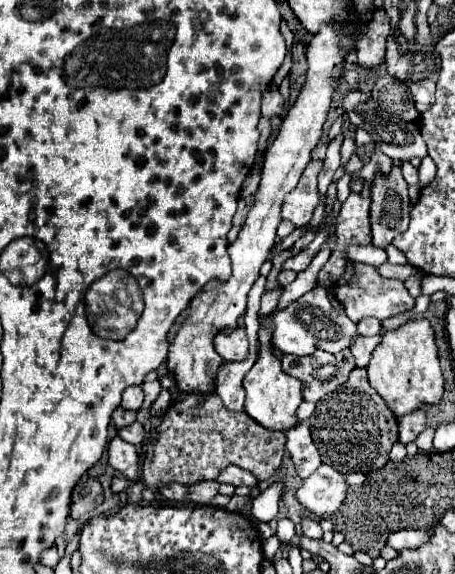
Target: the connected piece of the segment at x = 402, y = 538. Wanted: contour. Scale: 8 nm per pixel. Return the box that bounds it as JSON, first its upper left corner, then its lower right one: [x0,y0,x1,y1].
[388,530,428,550]

